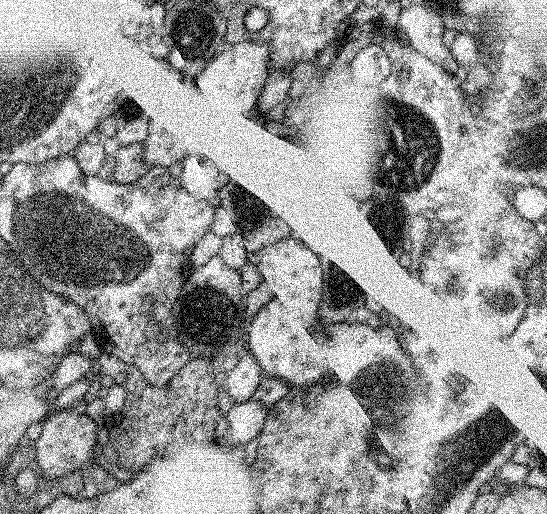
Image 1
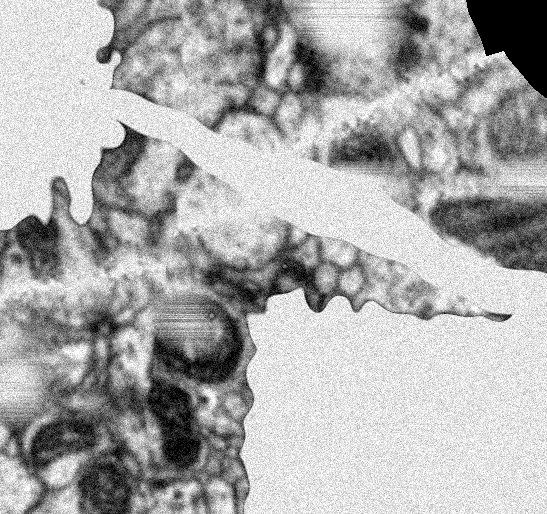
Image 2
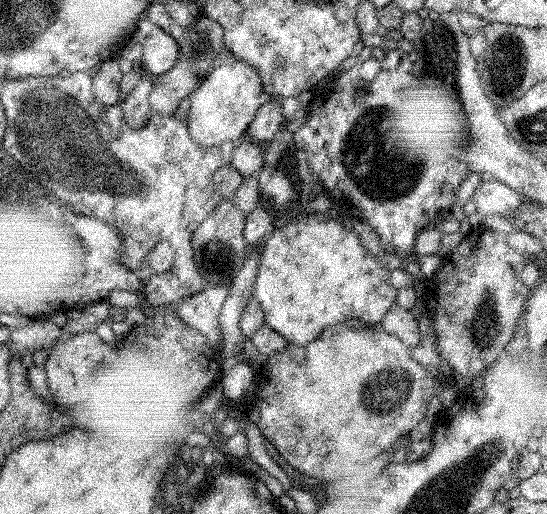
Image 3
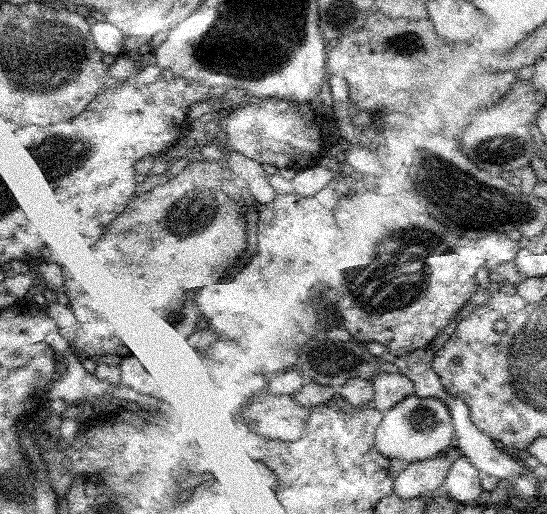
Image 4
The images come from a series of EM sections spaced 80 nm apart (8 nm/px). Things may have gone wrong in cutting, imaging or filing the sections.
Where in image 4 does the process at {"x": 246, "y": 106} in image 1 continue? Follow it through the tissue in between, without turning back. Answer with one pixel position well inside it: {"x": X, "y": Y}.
{"x": 420, "y": 426}

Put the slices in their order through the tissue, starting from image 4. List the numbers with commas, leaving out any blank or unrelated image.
4, 3, 2, 1

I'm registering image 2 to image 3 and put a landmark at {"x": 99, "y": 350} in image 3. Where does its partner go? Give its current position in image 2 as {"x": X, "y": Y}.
{"x": 429, "y": 44}

